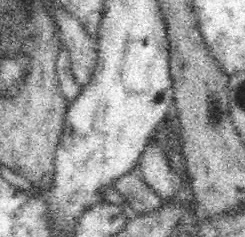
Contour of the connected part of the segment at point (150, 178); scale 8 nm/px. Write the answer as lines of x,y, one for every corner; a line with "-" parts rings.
152,140
146,146
144,154
140,156
138,172
142,180
164,200
164,204
178,194
182,176
170,168
164,152
164,144
160,140

